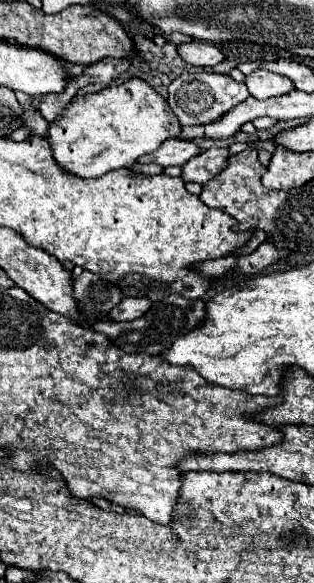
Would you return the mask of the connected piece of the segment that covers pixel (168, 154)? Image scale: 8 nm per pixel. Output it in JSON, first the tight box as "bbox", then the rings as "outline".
{"bbox":[141,139,201,167],"outline":[[[167,139],[161,143],[161,147],[149,155],[143,155],[141,163],[157,163],[161,167],[169,165],[185,165],[185,161],[197,157],[201,153],[199,145],[193,141],[181,141],[181,139]]]}

